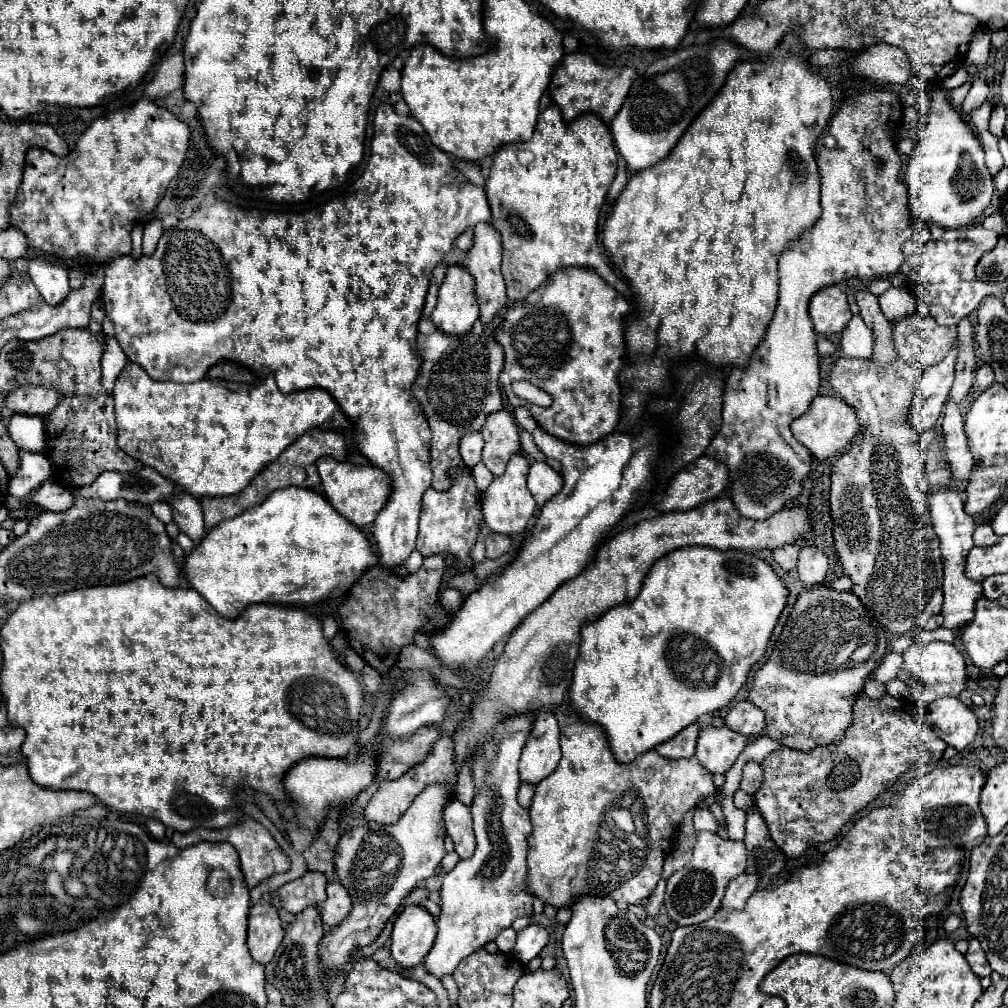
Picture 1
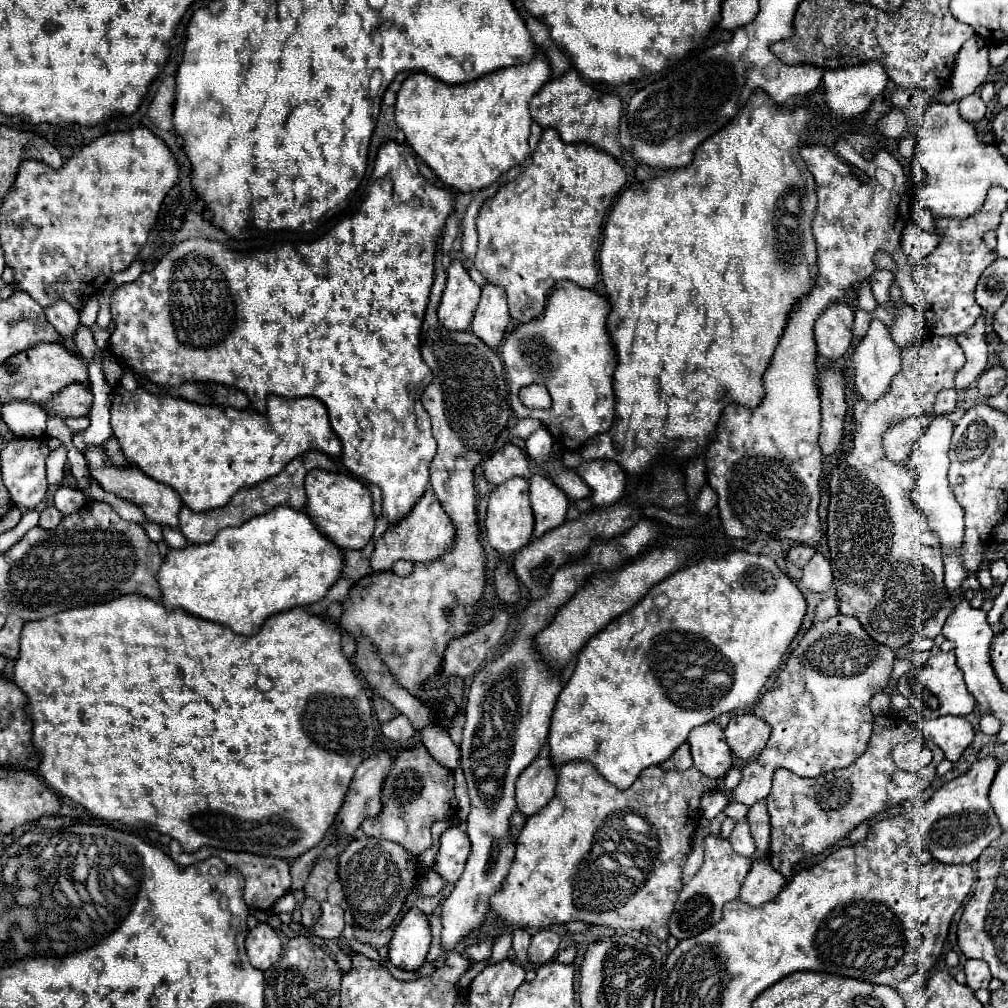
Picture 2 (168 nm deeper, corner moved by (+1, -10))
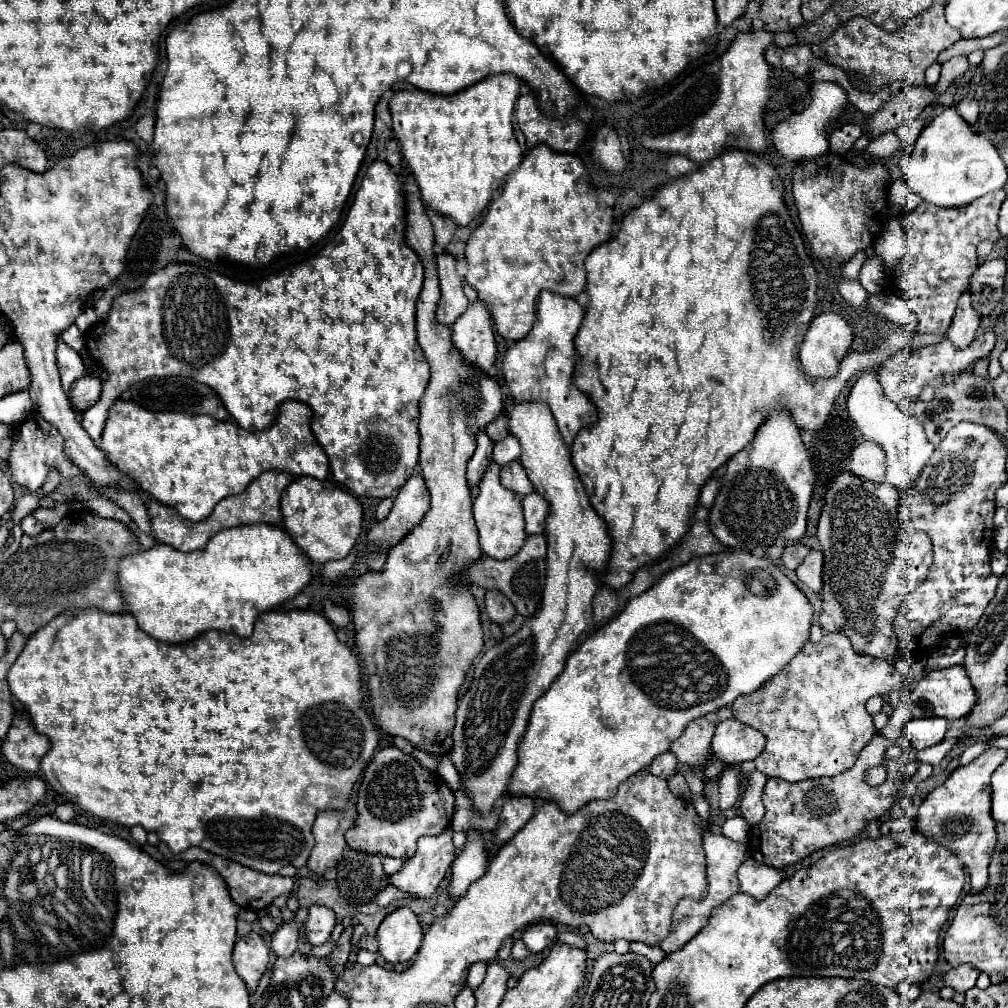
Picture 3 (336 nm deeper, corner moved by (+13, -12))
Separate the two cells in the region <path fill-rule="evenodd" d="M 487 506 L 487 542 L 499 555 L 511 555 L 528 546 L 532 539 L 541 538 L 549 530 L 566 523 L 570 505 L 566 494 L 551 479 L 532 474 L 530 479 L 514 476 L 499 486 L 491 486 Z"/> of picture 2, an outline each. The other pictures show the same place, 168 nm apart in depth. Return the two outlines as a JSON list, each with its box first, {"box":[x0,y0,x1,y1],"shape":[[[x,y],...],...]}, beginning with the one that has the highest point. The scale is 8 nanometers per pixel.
[{"box":[529,473,570,539],"shape":[[[539,473],[532,474],[529,481],[530,505],[534,514],[532,539],[537,539],[547,531],[566,523],[565,516],[570,501],[559,486]]]},{"box":[486,476,534,555],"shape":[[[514,476],[499,486],[491,486],[487,506],[486,529],[487,542],[499,555],[511,555],[532,542],[534,514],[530,505],[530,481]]]}]

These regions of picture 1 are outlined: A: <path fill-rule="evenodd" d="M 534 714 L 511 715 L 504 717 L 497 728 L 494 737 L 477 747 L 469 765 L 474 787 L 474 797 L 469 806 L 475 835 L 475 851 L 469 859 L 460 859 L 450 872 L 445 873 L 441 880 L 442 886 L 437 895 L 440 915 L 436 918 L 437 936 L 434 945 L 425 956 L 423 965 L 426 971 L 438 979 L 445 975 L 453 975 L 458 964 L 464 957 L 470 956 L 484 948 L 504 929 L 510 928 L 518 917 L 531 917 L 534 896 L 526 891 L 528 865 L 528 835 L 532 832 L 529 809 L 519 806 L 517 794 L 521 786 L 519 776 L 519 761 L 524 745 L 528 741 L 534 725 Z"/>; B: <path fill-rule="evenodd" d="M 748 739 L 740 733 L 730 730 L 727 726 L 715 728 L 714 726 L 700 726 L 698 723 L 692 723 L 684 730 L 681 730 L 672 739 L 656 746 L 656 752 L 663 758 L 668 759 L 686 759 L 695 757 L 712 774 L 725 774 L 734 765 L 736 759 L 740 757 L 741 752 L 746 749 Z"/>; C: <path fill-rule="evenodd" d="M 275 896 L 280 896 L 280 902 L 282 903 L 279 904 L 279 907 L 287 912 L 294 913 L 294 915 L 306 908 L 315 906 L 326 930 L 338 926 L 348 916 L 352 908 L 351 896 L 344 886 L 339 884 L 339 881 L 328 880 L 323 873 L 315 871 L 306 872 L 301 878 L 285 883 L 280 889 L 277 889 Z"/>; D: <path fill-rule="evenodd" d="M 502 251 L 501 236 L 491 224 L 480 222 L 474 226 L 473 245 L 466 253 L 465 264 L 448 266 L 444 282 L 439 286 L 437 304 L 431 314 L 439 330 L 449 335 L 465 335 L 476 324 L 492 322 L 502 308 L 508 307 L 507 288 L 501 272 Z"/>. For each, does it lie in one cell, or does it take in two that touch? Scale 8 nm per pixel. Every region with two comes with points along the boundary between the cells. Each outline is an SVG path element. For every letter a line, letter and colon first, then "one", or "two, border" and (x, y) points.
A: one
B: two, border (702, 726), (697, 733), (694, 750), (695, 756)
C: two, border (329, 880), (325, 887), (326, 896), (315, 907)
D: two, border (465, 264), (466, 270), (474, 278), (475, 282), (478, 323)

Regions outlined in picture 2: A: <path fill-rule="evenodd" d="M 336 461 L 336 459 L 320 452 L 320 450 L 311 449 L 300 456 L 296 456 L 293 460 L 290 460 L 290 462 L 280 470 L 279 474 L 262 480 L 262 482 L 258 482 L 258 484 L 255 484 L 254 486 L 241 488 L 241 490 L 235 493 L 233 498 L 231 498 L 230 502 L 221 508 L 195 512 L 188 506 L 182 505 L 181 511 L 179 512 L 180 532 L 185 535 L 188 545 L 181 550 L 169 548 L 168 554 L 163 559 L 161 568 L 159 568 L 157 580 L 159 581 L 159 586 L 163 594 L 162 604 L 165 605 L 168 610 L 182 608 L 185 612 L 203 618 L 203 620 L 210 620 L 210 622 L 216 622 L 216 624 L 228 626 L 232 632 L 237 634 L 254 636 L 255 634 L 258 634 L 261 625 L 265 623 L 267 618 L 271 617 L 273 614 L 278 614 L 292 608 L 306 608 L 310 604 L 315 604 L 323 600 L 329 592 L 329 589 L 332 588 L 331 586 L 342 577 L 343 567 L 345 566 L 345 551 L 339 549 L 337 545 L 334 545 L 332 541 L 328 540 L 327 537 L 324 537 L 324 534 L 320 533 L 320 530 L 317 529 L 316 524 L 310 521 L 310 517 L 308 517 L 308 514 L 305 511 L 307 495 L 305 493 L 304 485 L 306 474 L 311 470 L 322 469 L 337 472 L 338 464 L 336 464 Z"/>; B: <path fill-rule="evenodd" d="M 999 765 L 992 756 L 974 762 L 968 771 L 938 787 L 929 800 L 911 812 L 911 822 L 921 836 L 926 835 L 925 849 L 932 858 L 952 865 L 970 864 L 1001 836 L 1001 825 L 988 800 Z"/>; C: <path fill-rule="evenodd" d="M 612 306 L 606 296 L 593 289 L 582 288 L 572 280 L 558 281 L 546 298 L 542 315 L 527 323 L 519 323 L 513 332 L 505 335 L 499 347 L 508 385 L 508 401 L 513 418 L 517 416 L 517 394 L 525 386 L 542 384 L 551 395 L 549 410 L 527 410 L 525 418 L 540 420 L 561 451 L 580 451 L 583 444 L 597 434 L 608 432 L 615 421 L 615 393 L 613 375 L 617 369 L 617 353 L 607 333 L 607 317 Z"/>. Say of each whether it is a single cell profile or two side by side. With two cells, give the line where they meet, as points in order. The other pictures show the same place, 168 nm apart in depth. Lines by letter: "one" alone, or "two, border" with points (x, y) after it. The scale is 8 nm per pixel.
A: two, border (304, 509), (276, 505), (240, 525), (223, 527), (206, 543), (188, 543)
B: one
C: one

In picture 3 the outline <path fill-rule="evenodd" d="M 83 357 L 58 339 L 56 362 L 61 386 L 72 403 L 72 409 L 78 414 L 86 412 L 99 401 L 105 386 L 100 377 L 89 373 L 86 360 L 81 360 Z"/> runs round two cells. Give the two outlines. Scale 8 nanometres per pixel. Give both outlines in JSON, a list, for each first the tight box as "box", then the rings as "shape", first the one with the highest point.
[{"box":[56,339,89,398],"shape":[[[58,339],[56,362],[61,386],[63,391],[67,393],[68,398],[73,383],[86,376],[89,372],[86,369],[86,360],[81,360],[83,357],[83,354],[75,352],[75,350],[72,350],[67,344]]]},{"box":[69,372,105,414],"shape":[[[89,372],[86,376],[79,378],[73,383],[70,390],[69,399],[72,403],[72,409],[80,414],[93,407],[99,401],[104,386],[105,384],[102,383],[100,377],[91,375]]]}]

